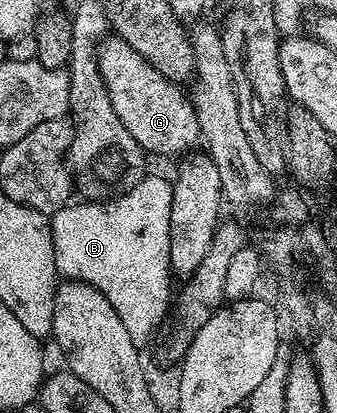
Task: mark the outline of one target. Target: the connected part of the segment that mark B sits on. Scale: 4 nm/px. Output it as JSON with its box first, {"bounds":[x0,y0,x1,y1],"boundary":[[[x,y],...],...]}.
{"bounds":[51,173,172,349],"boundary":[[[149,173],[139,181],[139,185],[121,195],[104,201],[73,201],[51,217],[56,270],[66,280],[89,283],[103,292],[138,349],[144,348],[144,343],[148,341],[153,331],[153,319],[159,318],[164,311],[166,314],[171,305],[169,230],[172,196],[172,182],[161,175]]]}

